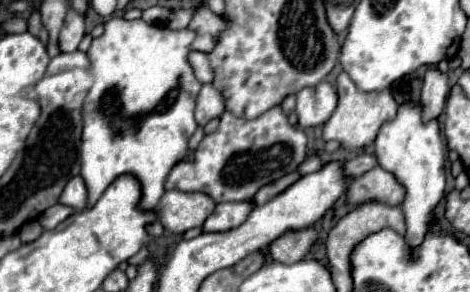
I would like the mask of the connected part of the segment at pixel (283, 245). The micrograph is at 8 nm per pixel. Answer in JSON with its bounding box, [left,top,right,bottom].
[268,228,318,264]

